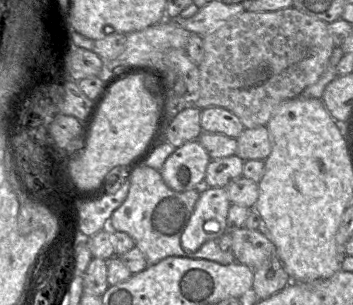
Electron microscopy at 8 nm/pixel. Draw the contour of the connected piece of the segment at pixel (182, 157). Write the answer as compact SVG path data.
M196 139L189 141L166 159L161 176L165 184L176 192L200 189L211 158Z

